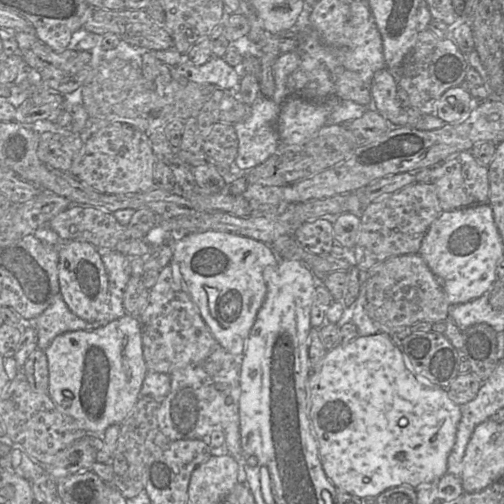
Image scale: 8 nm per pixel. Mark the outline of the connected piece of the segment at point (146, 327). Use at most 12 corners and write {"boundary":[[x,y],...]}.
{"boundary":[[176,263],[150,290],[142,324],[151,371],[170,375],[219,345]]}

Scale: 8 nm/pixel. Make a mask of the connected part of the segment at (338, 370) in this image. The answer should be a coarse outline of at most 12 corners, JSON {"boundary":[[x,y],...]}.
{"boundary":[[384,332],[309,376],[323,470],[360,499],[446,474],[461,418]]}

